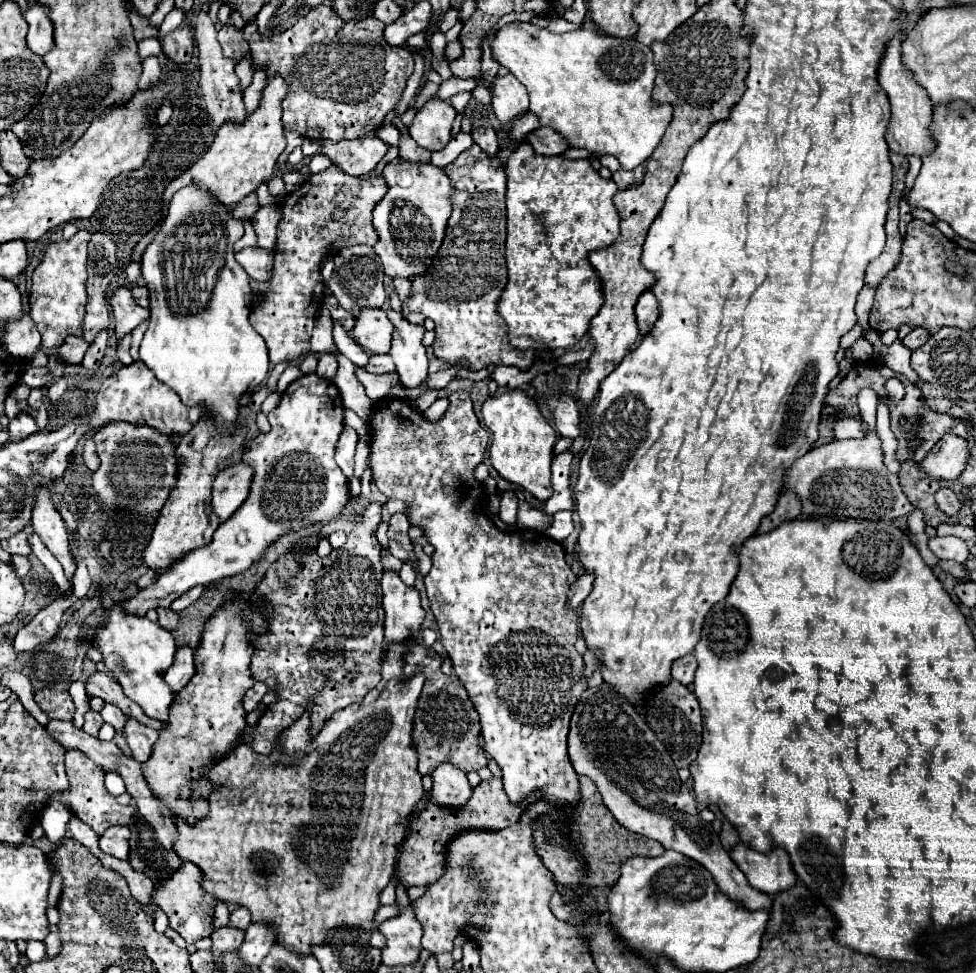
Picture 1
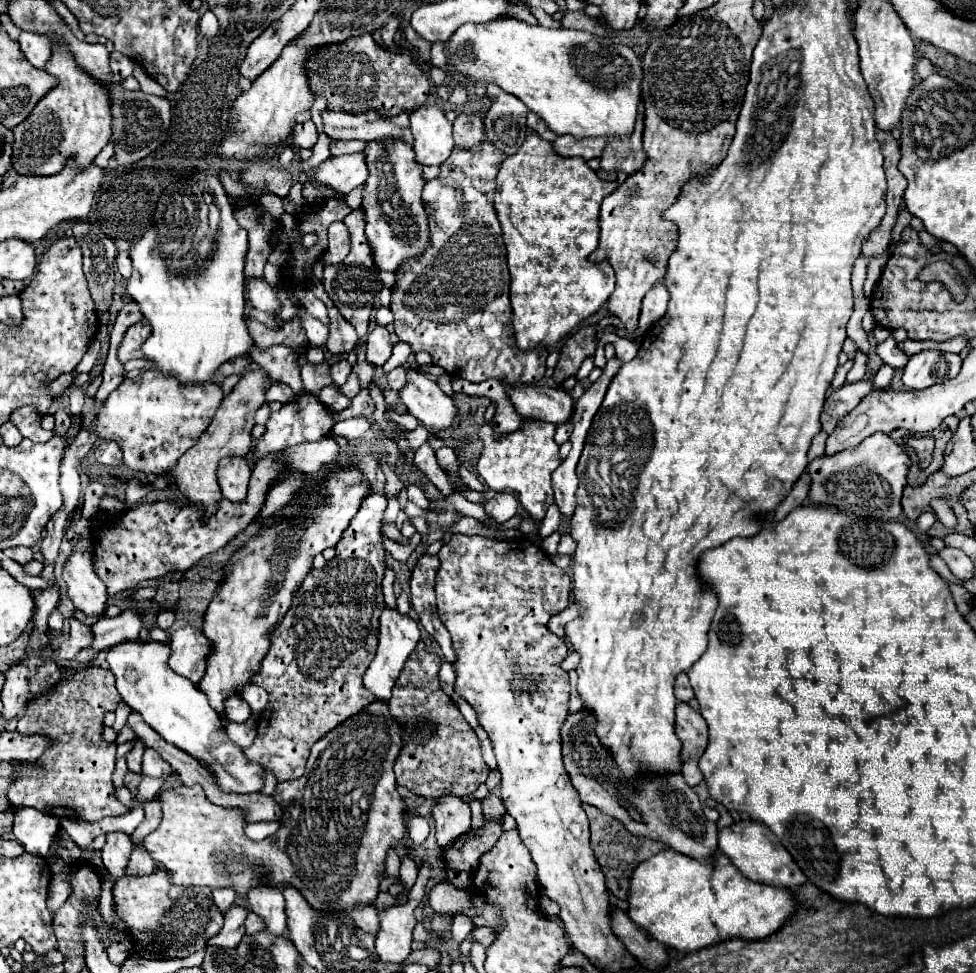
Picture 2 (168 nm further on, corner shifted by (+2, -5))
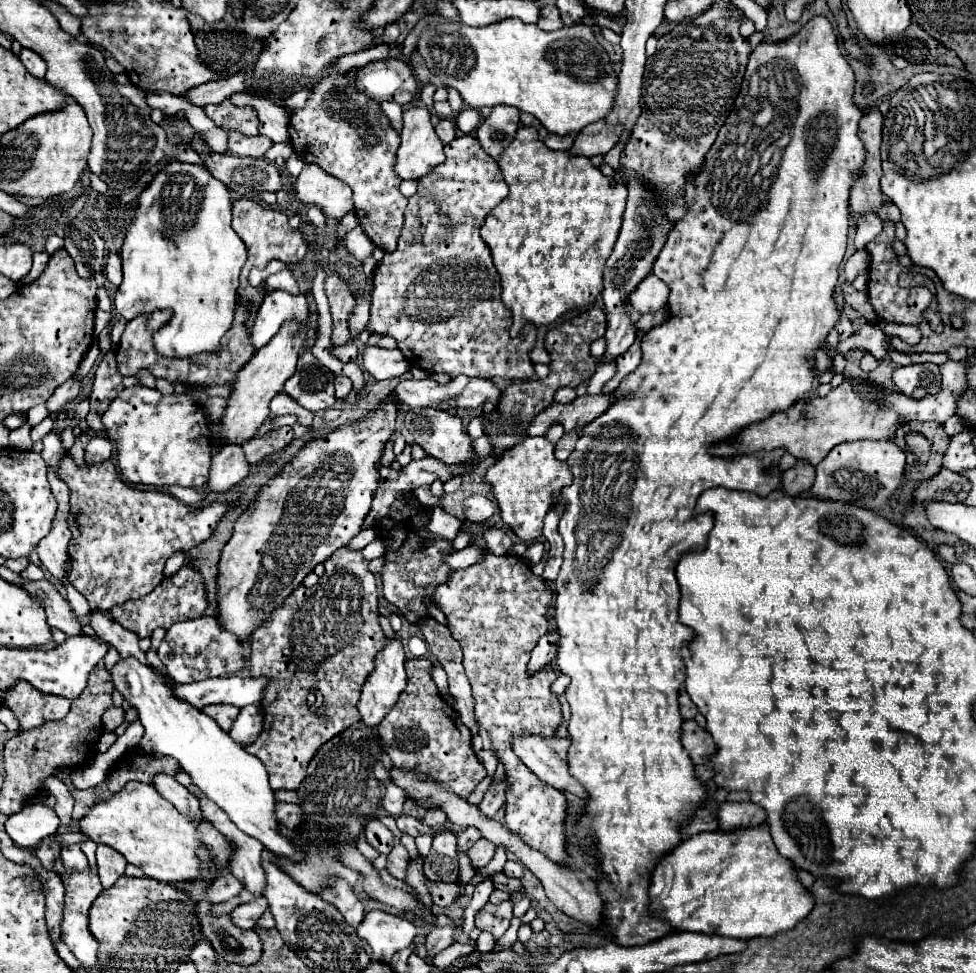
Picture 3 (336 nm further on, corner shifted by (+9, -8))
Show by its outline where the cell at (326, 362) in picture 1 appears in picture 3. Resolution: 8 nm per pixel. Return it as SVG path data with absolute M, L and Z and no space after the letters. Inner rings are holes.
M335 377L335 381L333 381L333 385L335 385L335 391L337 391L337 397L339 399L343 399L343 397L347 397L349 393L351 393L351 389L353 389L353 385L351 385L351 379L347 379L347 377Z

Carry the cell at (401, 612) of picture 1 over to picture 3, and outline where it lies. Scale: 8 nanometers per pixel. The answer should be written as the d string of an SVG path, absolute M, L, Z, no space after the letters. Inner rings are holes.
M393 637L393 639L387 639L385 647L377 653L375 657L375 669L373 673L365 679L365 685L361 689L361 699L357 703L357 709L361 713L361 719L365 725L369 727L377 727L379 721L385 717L385 713L395 705L397 697L401 695L401 691L405 689L405 669L403 669L403 663L405 663L405 649L403 649L403 641L401 637Z

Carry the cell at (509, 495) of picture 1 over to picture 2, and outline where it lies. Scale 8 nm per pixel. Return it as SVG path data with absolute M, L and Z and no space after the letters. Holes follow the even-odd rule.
M496 494L494 498L484 502L484 512L490 518L494 518L498 524L510 520L516 514L516 508L518 508L518 502L512 494Z

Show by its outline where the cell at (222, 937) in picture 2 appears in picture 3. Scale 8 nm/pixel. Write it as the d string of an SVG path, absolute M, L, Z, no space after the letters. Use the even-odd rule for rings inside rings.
M265 897L253 899L249 903L241 903L231 911L231 923L241 927L241 929L253 929L257 919L263 915L263 911L267 909L267 901Z

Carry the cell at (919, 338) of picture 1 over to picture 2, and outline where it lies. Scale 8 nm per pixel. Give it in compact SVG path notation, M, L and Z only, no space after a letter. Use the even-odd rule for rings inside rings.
M888 336L884 342L876 344L876 354L882 358L882 362L886 362L892 368L904 368L908 362L908 356L898 348L898 344L892 336Z

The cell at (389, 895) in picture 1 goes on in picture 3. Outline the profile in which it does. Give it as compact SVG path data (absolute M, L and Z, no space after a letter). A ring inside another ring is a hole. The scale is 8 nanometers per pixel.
M373 819L367 823L365 837L367 837L367 843L373 845L379 853L387 855L393 849L393 835L379 819Z

